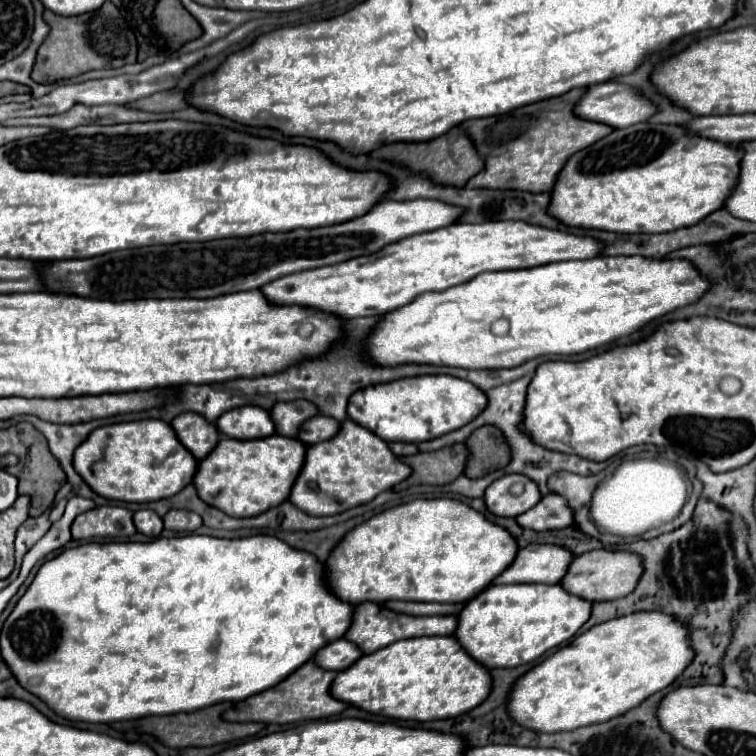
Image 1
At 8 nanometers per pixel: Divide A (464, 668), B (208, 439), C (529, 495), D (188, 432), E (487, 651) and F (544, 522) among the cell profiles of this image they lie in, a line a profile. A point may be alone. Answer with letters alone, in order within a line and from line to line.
A
B D
C
E
F

